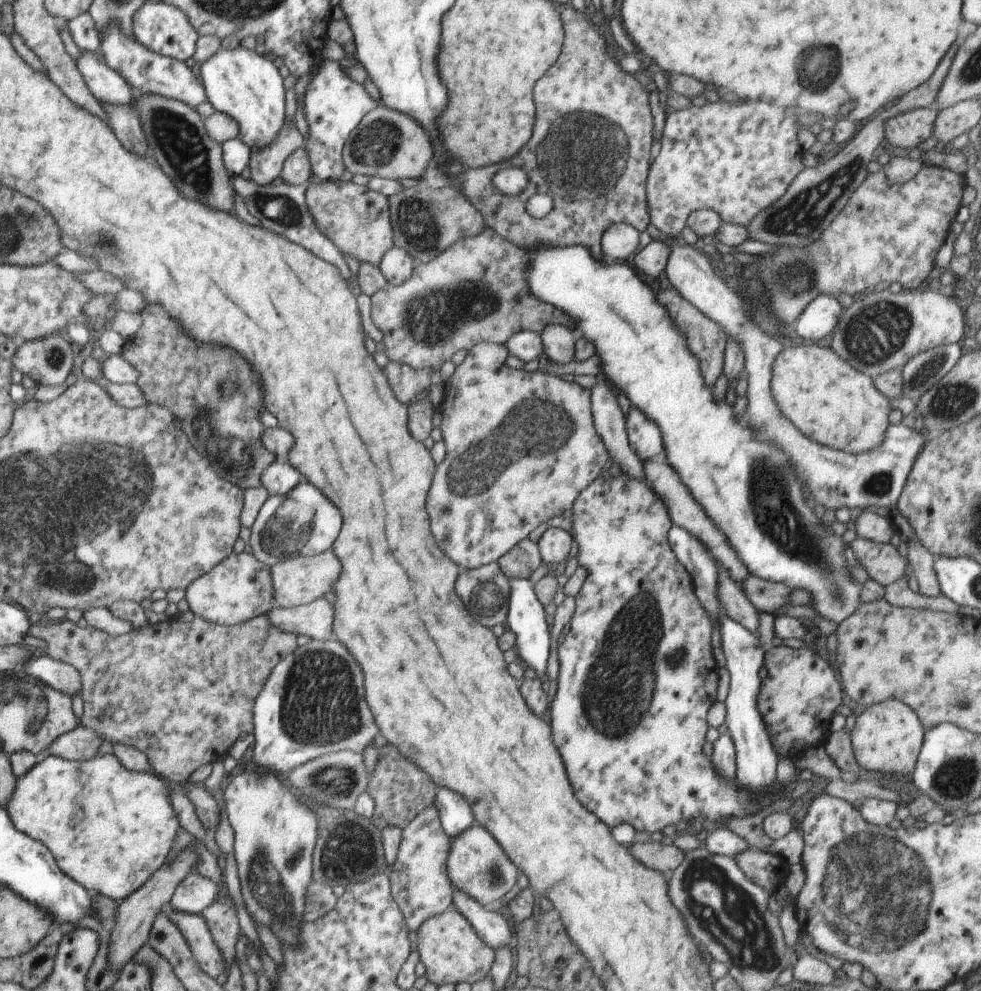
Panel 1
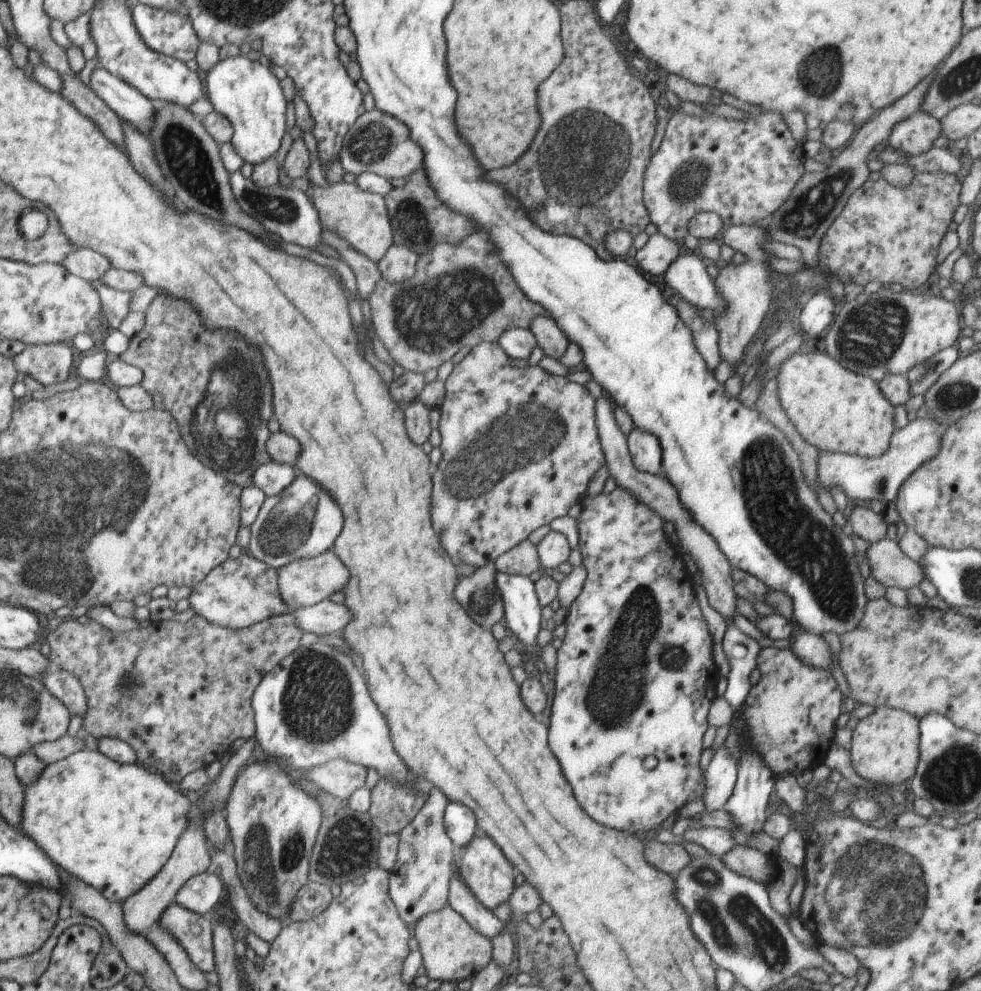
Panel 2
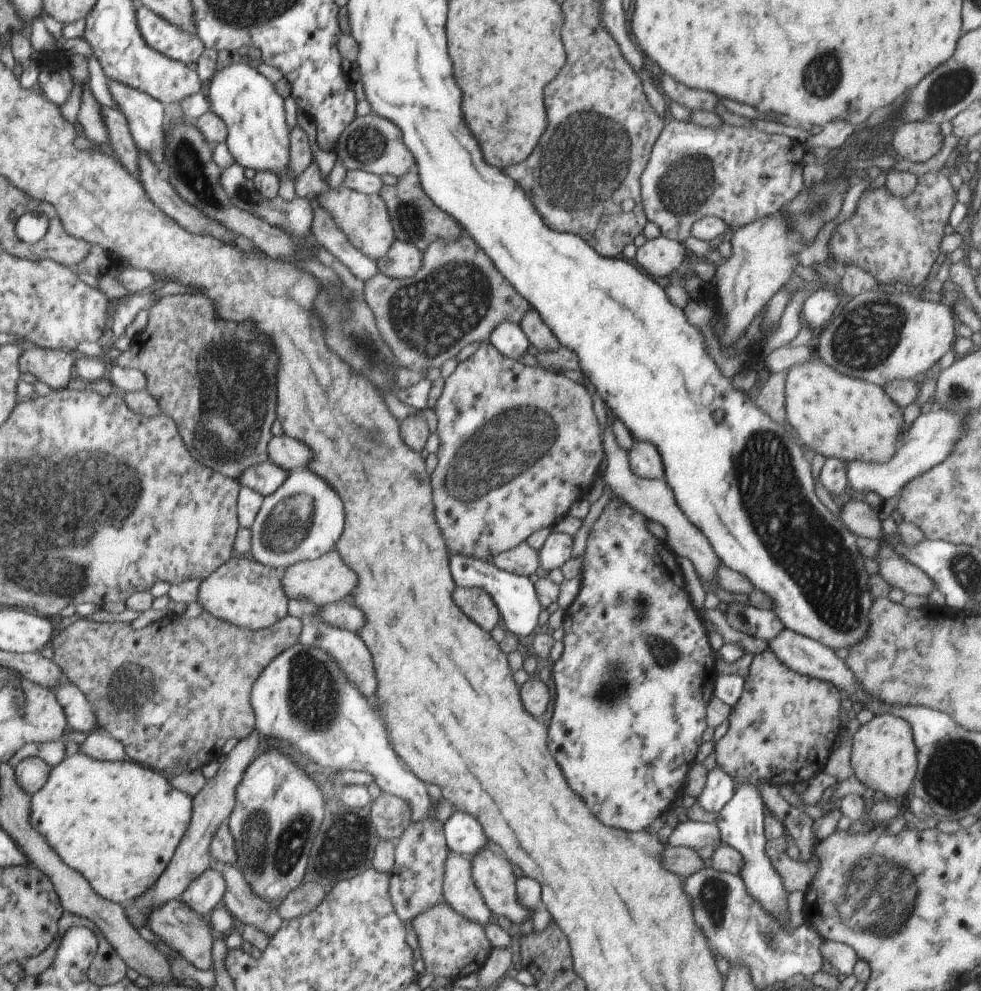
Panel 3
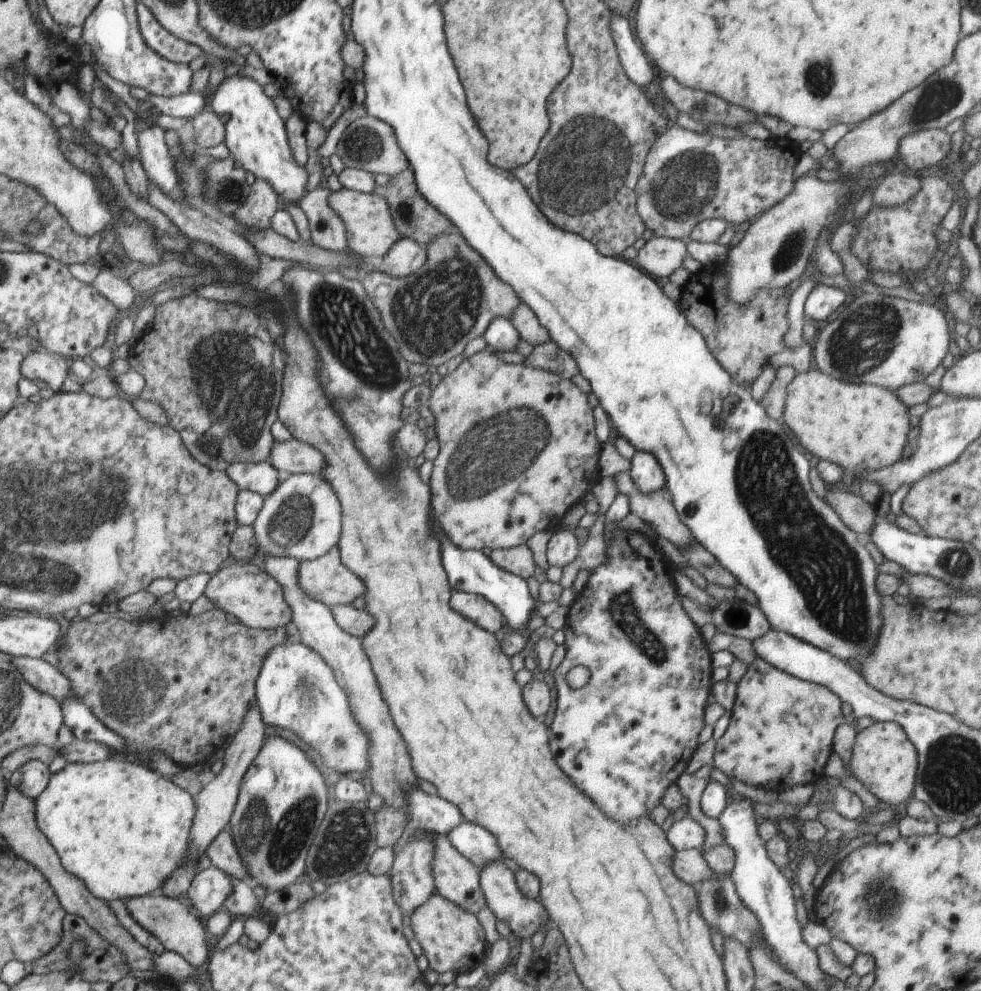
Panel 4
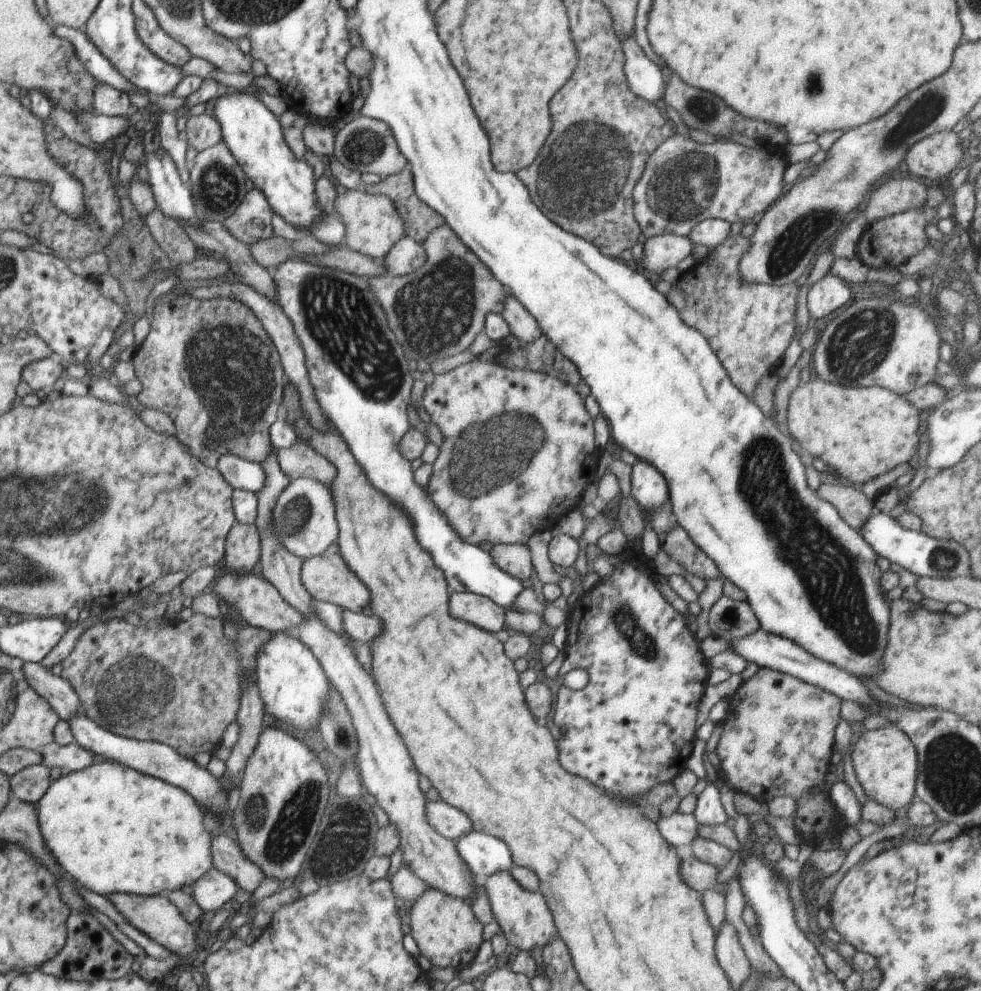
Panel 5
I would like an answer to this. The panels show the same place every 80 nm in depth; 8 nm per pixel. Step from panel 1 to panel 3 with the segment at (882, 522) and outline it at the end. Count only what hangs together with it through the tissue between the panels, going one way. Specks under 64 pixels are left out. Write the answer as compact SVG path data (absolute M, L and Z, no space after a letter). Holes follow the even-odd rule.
M850 499L844 502L839 512L839 519L857 537L878 538L882 536L882 521L878 509L872 508L865 500Z

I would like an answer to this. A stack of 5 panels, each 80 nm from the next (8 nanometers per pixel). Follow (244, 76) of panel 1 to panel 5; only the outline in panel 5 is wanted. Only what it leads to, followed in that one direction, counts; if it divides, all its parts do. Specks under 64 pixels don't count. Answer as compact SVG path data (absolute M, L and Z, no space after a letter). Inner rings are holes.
M237 91L216 100L215 119L220 123L222 140L252 180L254 188L263 191L273 213L292 224L299 234L302 228L311 229L323 218L323 210L317 203L317 180L312 167L293 155L277 116L254 95L238 94Z

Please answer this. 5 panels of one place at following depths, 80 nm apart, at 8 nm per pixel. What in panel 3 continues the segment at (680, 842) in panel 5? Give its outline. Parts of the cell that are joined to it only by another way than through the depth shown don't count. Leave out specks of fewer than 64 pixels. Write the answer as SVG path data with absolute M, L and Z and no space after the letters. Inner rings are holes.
M688 819L678 823L667 841L671 847L690 847L697 851L708 844L715 848L722 844L716 823L705 823Z

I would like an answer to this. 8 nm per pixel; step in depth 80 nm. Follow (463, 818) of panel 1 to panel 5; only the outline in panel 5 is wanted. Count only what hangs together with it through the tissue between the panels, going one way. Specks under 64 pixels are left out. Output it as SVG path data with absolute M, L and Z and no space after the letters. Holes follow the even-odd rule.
M473 830L457 839L455 845L467 868L481 881L494 873L512 870L508 846L494 836Z

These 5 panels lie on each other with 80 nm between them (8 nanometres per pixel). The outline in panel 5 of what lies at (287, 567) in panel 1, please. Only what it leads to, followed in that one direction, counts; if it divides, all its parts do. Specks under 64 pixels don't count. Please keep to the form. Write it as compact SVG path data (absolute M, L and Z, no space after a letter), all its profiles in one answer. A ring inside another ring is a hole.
M338 543L331 544L322 554L306 559L301 564L301 581L305 589L311 594L312 598L326 601L338 606L344 610L348 609L355 613L370 604L370 594L368 588L356 578L356 574L348 568L342 560Z

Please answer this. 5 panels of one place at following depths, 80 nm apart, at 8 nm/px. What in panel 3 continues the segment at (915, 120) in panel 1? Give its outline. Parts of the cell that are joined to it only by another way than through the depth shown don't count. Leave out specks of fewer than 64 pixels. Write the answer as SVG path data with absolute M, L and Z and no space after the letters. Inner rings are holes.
M916 121L900 125L891 138L891 145L900 159L924 162L940 152L944 137L940 125Z

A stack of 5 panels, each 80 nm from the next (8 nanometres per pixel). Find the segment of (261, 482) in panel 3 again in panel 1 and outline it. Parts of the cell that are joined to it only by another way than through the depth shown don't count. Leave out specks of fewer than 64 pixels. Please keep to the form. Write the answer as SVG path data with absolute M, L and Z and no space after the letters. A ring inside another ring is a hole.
M275 461L262 472L262 487L269 496L286 495L302 481L302 476L292 464Z

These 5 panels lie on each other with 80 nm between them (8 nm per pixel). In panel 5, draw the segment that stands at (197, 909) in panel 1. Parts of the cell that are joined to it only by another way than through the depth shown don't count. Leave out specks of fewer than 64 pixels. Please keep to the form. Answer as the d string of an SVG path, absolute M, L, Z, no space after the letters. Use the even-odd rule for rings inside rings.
M210 869L201 876L193 885L195 903L206 914L215 913L222 904L233 900L239 891L237 884L220 869Z

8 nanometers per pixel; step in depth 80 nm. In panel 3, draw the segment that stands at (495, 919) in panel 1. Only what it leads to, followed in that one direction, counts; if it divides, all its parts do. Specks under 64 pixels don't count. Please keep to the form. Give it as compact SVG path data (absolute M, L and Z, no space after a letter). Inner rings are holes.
M456 851L447 852L442 900L462 916L482 926L491 919L492 912L475 885L470 858L456 854Z

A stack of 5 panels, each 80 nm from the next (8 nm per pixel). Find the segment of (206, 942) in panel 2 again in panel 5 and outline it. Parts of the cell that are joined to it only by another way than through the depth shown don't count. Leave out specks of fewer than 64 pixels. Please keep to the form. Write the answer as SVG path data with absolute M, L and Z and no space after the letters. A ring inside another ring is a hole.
M116 893L106 897L113 903L114 908L118 909L118 912L123 913L123 917L128 921L128 924L136 927L140 933L148 935L154 942L167 948L174 955L179 956L180 959L195 956L196 952L200 950L200 947L196 948L196 942L194 941L196 938L194 928L187 920L184 920L176 906L166 898L166 894L146 896Z

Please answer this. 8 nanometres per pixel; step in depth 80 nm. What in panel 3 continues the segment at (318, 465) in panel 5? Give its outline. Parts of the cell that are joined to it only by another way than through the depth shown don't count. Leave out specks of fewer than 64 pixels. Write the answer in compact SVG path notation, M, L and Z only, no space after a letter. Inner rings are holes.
M281 432L270 439L267 453L270 461L289 473L296 469L306 469L314 460L314 452L306 444Z

